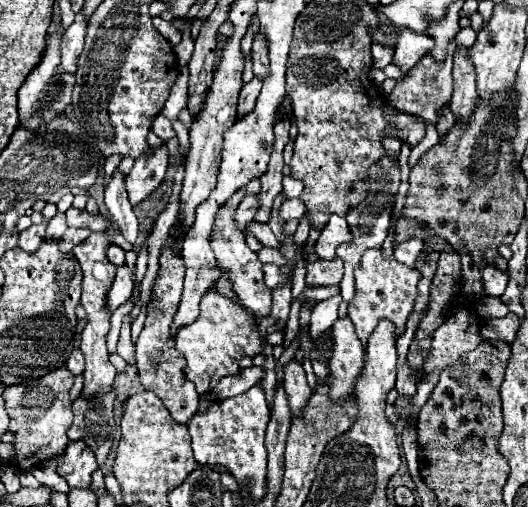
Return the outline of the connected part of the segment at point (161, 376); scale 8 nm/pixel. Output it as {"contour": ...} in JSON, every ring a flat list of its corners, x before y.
{"contour":[[176,222,176,224,172,224,166,244,160,252,158,278,154,282,152,296,148,300,144,328,136,342,136,364,138,364,138,376,142,380,142,386,146,390,154,392,164,402,164,406,170,410,170,414,172,414,172,418,176,418,176,422,186,424,192,418,192,414,198,410,198,394,194,390,194,384,190,380,186,380,182,374,184,354,176,348,174,336,170,334,174,314,178,312,178,304,180,304,180,296,182,296,182,282,184,282,184,272,186,272,182,254,174,250,174,244,180,240,182,240,180,222]]}

